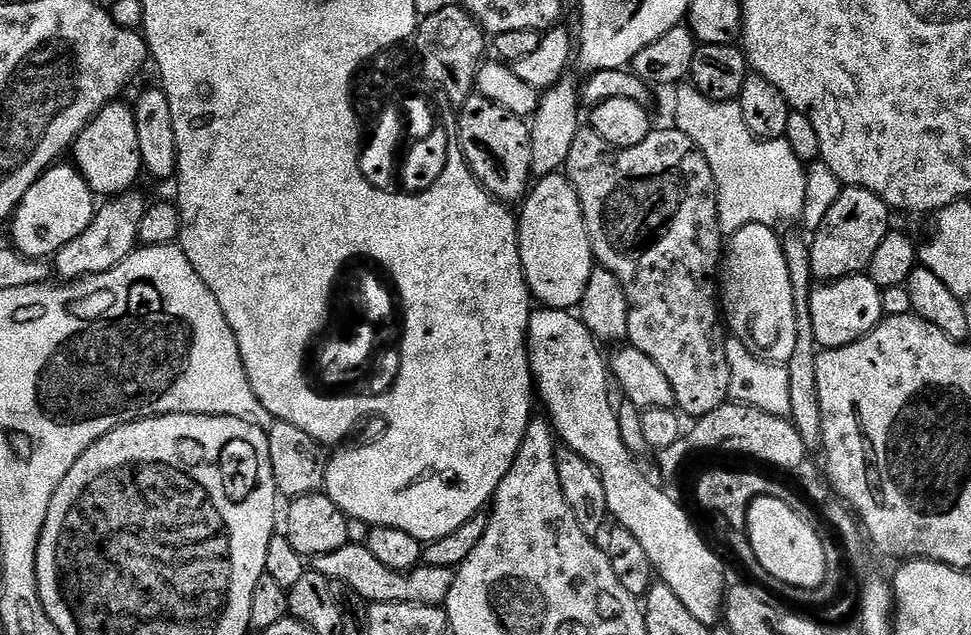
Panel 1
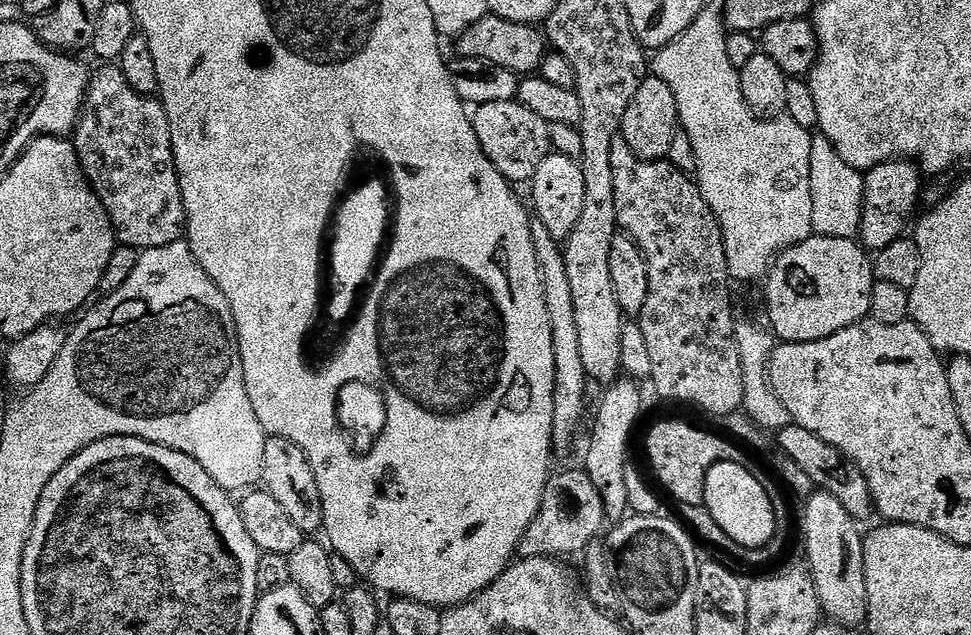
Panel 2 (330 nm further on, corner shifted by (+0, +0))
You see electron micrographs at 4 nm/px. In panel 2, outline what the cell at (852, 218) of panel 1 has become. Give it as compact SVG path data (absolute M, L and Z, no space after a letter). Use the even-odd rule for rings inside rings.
M891 160L867 169L864 178L864 205L860 223L859 243L869 253L886 250L890 242L901 239L912 220L912 211L920 200L920 165L912 160Z

